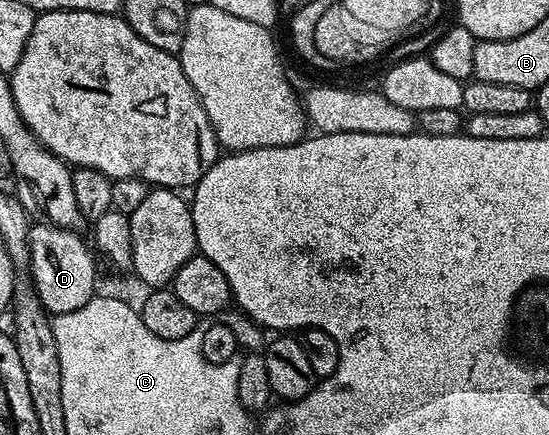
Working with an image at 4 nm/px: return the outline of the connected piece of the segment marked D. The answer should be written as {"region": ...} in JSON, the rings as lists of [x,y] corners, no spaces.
{"region":[[[33,224],[29,230],[27,268],[32,271],[31,288],[40,301],[41,308],[48,315],[78,311],[78,307],[86,307],[86,303],[90,303],[90,299],[97,296],[97,258],[89,244],[87,247],[76,231],[62,225],[43,224]]]}

